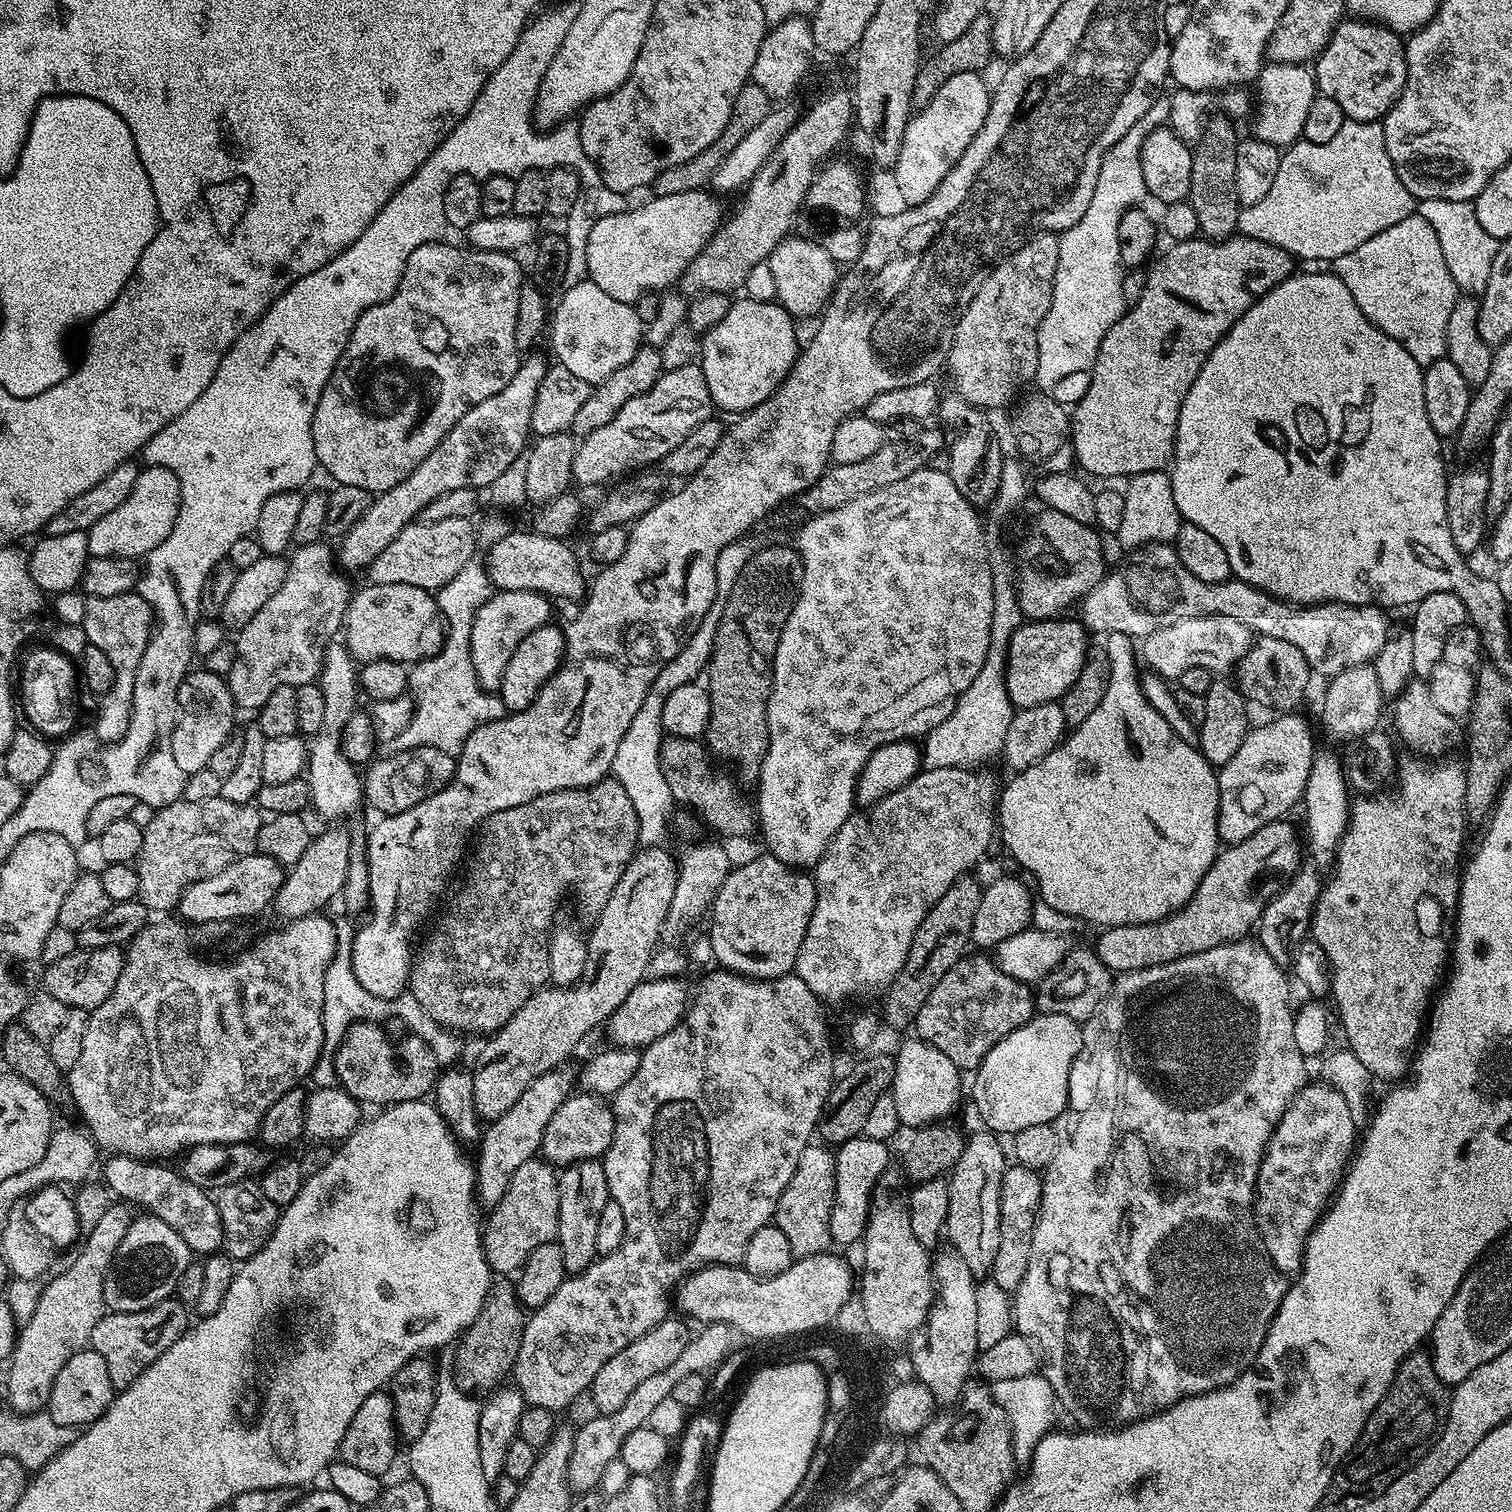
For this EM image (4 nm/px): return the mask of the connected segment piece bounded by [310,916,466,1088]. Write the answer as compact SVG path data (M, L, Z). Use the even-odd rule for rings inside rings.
M340 916L333 919L335 928L335 954L327 967L326 976L323 978L323 1050L319 1056L310 1077L311 1083L319 1088L332 1088L337 1083L336 1066L333 1058L336 1048L341 1044L347 1030L357 1022L373 1021L382 1022L390 1017L401 1018L405 1029L414 1036L418 1036L429 1044L439 1067L448 1068L460 1062L466 1048L465 1037L451 1029L443 1028L427 1014L419 1005L410 990L405 990L402 995L392 1000L378 998L366 990L353 972L353 938L356 937L356 926L346 918Z

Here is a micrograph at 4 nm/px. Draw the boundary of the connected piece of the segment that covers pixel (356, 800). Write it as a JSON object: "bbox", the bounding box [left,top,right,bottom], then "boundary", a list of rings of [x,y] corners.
{"bbox":[306,642,362,822],"boundary":[[[344,642],[329,643],[324,652],[324,661],[320,667],[318,683],[326,701],[325,717],[322,730],[311,737],[308,744],[308,763],[306,779],[312,795],[311,805],[328,822],[336,822],[339,816],[348,816],[359,804],[362,804],[362,776],[357,765],[351,764],[340,749],[340,731],[342,726],[358,710],[358,664]]]}

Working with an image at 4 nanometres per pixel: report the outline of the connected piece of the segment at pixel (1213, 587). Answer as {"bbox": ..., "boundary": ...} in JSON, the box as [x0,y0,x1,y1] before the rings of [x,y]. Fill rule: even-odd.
{"bbox":[1079,543,1390,678],"boundary":[[[1171,543],[1144,544],[1140,548],[1131,549],[1104,577],[1087,592],[1079,601],[1079,619],[1089,633],[1107,634],[1121,632],[1133,638],[1143,638],[1154,634],[1162,626],[1170,626],[1182,618],[1198,618],[1199,616],[1225,616],[1234,618],[1234,622],[1242,622],[1256,636],[1282,638],[1282,642],[1291,642],[1298,646],[1311,666],[1313,673],[1324,675],[1324,678],[1336,676],[1344,668],[1353,668],[1359,664],[1375,661],[1376,655],[1390,635],[1388,628],[1389,613],[1375,604],[1310,604],[1293,606],[1286,600],[1279,600],[1263,588],[1255,588],[1246,582],[1229,578],[1220,584],[1202,582],[1202,578],[1194,578],[1186,566],[1182,566],[1182,558],[1178,558],[1175,547]]]}

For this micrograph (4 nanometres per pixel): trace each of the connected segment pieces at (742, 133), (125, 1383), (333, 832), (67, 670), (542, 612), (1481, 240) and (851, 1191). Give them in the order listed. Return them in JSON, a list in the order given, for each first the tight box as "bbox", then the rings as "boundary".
[{"bbox":[651,82,773,196],"boundary":[[[751,82],[744,84],[742,90],[738,90],[738,98],[734,98],[732,117],[726,130],[722,130],[720,137],[710,146],[706,146],[706,150],[702,150],[702,154],[694,154],[694,158],[690,158],[678,166],[670,166],[666,170],[662,170],[662,174],[658,174],[658,178],[652,180],[651,191],[658,196],[669,196],[670,194],[686,194],[707,189],[712,183],[714,170],[718,170],[718,166],[722,166],[722,162],[726,162],[730,150],[735,150],[738,142],[742,142],[742,138],[746,138],[746,134],[750,134],[750,130],[754,130],[754,126],[758,126],[758,122],[762,122],[762,118],[766,118],[766,114],[773,104],[773,97],[768,96],[766,90],[762,90],[762,86]]]},{"bbox":[91,1298,189,1389],"boundary":[[[169,1298],[137,1312],[109,1311],[94,1326],[92,1331],[91,1351],[102,1354],[106,1362],[113,1389],[129,1388],[137,1378],[156,1361],[164,1351],[189,1327],[189,1309],[175,1298]]]},{"bbox":[274,826,354,921],"boundary":[[[328,826],[325,832],[316,832],[312,837],[310,846],[306,846],[306,850],[302,853],[302,858],[298,858],[298,862],[294,862],[287,869],[282,886],[278,890],[274,901],[274,909],[285,921],[297,920],[302,916],[310,916],[324,910],[324,907],[331,902],[332,899],[339,897],[344,891],[344,882],[348,877],[348,853],[352,851],[354,843],[353,837],[348,837],[348,832],[344,828],[336,828],[340,826]]]},{"bbox":[18,648,78,740],"boundary":[[[42,648],[34,651],[24,662],[24,672],[22,680],[24,683],[19,683],[18,692],[22,694],[20,697],[20,706],[22,714],[27,718],[26,721],[33,731],[39,732],[40,735],[58,740],[66,735],[69,735],[76,727],[76,720],[78,718],[78,694],[76,692],[76,684],[78,688],[78,674],[75,663],[69,658],[58,652],[53,648]]]},{"bbox":[470,591,553,693],"boundary":[[[493,591],[490,599],[476,612],[474,626],[470,630],[470,658],[474,662],[471,675],[480,687],[487,692],[499,693],[502,674],[506,674],[506,665],[514,650],[518,650],[518,642],[553,619],[552,604],[553,601],[542,592]]]},{"bbox":[1417,199,1500,295],"boundary":[[[1424,199],[1417,203],[1417,215],[1426,218],[1442,245],[1446,266],[1459,291],[1483,295],[1489,281],[1490,266],[1500,242],[1479,225],[1475,205],[1471,201],[1452,199]]]},{"bbox":[830,1134,890,1245],"boundary":[[[863,1134],[850,1138],[850,1142],[839,1145],[836,1153],[836,1189],[834,1206],[830,1210],[830,1234],[833,1245],[856,1244],[864,1239],[866,1222],[872,1205],[872,1191],[882,1174],[890,1166],[889,1145]]]}]

